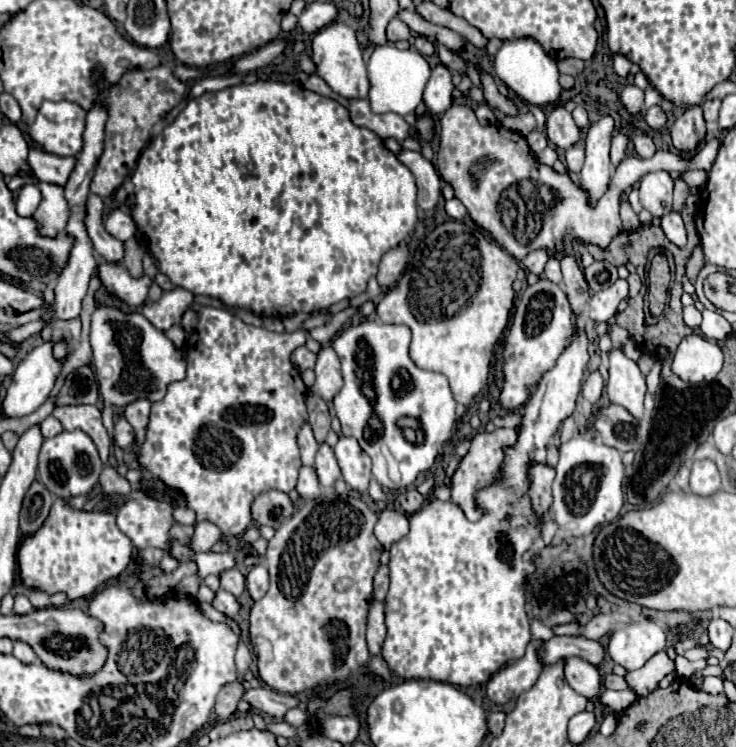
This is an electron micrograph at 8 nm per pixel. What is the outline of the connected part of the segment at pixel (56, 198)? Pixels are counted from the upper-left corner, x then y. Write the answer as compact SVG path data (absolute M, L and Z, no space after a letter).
M39 182L37 188L41 190L43 200L33 214L33 220L37 222L41 236L55 238L67 226L67 202L63 200L63 188L47 182Z

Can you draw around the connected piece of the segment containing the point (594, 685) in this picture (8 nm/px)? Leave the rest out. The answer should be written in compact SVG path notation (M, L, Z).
M573 656L573 658L567 658L567 664L565 664L565 678L569 682L569 686L585 696L585 698L597 698L601 692L603 692L603 680L597 672L597 668L593 664L587 664L583 662L581 658Z

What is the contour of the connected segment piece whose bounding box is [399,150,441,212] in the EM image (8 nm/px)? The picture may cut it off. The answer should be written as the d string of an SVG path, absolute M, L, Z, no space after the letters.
M403 150L399 154L399 160L413 172L413 176L417 180L417 188L419 188L417 204L419 204L419 208L423 212L433 212L435 204L441 196L441 178L439 178L437 170L419 152Z

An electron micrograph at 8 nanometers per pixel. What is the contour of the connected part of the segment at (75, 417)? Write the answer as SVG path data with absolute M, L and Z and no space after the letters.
M57 406L53 416L63 424L65 430L83 430L95 442L101 458L107 462L111 452L111 438L101 422L101 412L97 406Z

